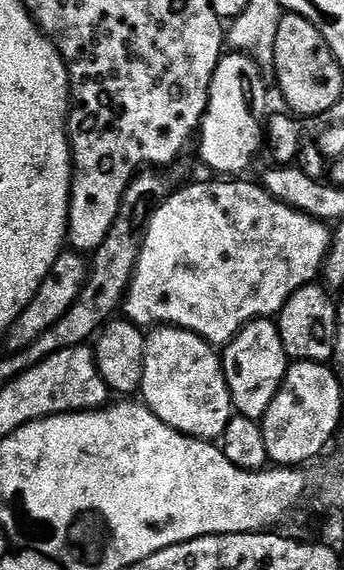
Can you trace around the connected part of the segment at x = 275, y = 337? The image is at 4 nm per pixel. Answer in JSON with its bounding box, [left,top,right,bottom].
[220,318,288,420]

